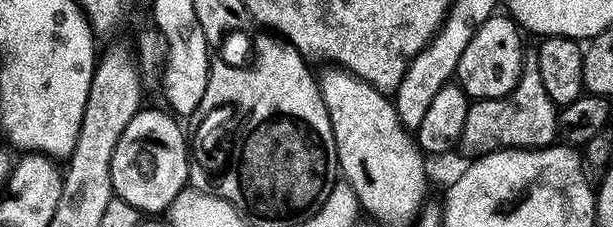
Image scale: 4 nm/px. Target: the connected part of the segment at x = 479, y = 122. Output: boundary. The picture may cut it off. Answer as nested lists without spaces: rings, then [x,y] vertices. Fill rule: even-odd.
[[[535,50],[525,51],[524,70],[516,89],[502,98],[493,100],[478,100],[469,103],[466,114],[466,126],[462,126],[462,134],[458,145],[459,151],[464,151],[468,158],[485,156],[487,152],[499,152],[502,148],[546,148],[557,139],[558,129],[556,117],[558,105],[546,94],[546,86],[542,82],[542,74],[538,70],[538,54]]]

